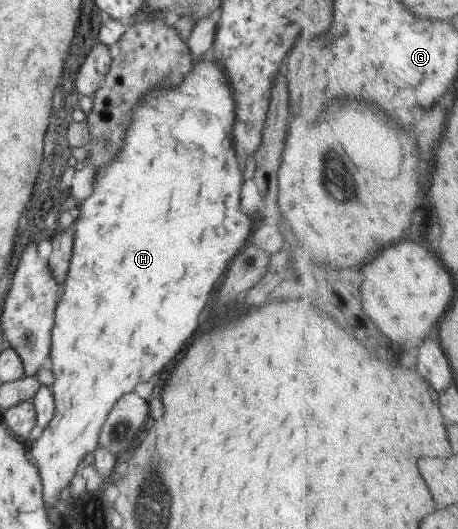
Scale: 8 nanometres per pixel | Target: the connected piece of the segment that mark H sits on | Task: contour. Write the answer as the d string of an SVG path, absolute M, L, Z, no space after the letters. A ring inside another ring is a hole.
M208 49L200 63L192 67L188 77L182 81L180 87L168 89L161 86L154 92L150 91L137 105L138 109L132 111L130 125L126 129L126 139L122 151L116 155L116 159L102 169L102 175L94 179L90 197L84 201L80 207L80 217L74 225L73 242L71 245L71 256L66 279L62 283L60 295L53 315L53 326L49 335L50 371L53 381L49 385L53 395L53 414L46 427L42 430L38 439L32 441L30 446L30 457L34 459L41 479L41 498L43 504L49 512L55 511L59 507L58 495L64 487L68 486L70 479L74 477L76 467L80 465L83 457L92 453L97 446L101 425L104 423L108 412L113 408L114 403L124 395L134 389L134 385L152 379L162 367L166 367L174 355L182 349L186 343L188 335L194 331L198 315L202 313L212 287L224 273L228 261L236 255L244 241L248 239L250 233L250 218L240 213L240 188L243 182L242 166L240 165L235 151L232 149L230 141L230 127L234 121L234 111L232 111L232 99L230 99L229 87L226 87L226 79L223 70L218 69L216 63L210 61L213 56L212 49Z

